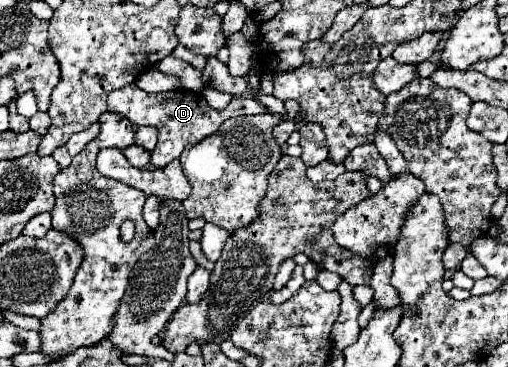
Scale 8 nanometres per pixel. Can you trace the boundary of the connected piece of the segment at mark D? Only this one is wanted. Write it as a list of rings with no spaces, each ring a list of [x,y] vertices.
[[[129,85],[125,89],[117,89],[109,93],[107,97],[109,111],[119,113],[127,117],[131,123],[143,123],[143,125],[153,125],[159,131],[159,141],[157,147],[153,149],[151,163],[155,167],[165,167],[173,159],[177,159],[187,145],[195,145],[209,137],[209,133],[215,133],[219,125],[231,117],[237,117],[239,113],[243,115],[259,115],[267,113],[267,107],[263,107],[257,99],[247,99],[247,97],[233,97],[233,101],[227,105],[227,109],[213,109],[205,101],[201,93],[193,93],[187,89],[177,89],[177,91],[167,91],[167,93],[145,93],[137,85]]]

